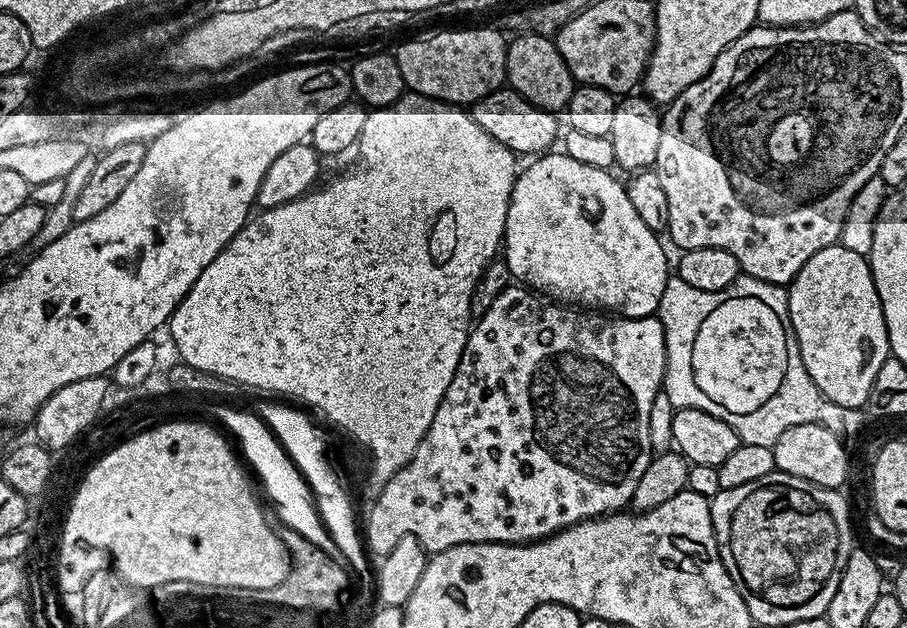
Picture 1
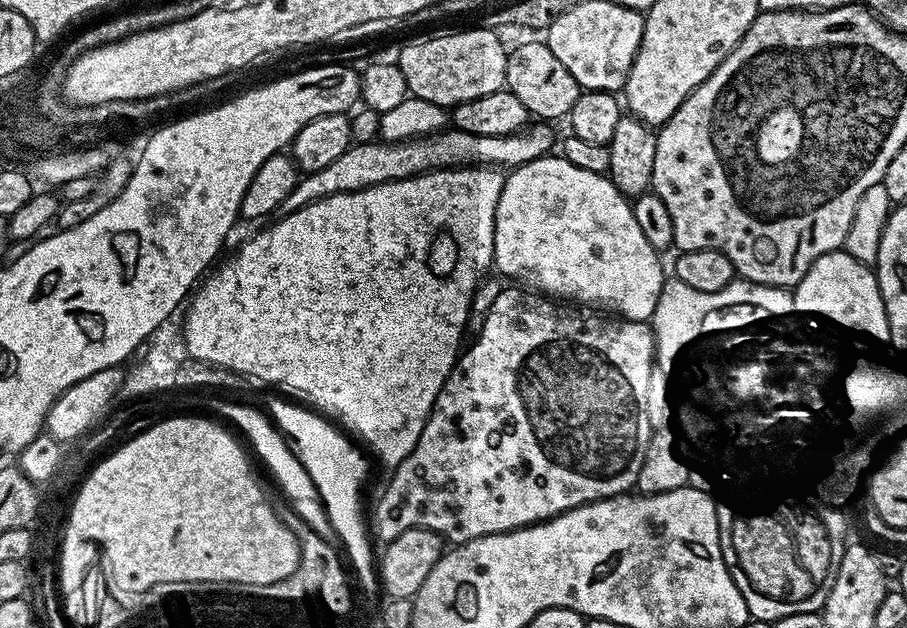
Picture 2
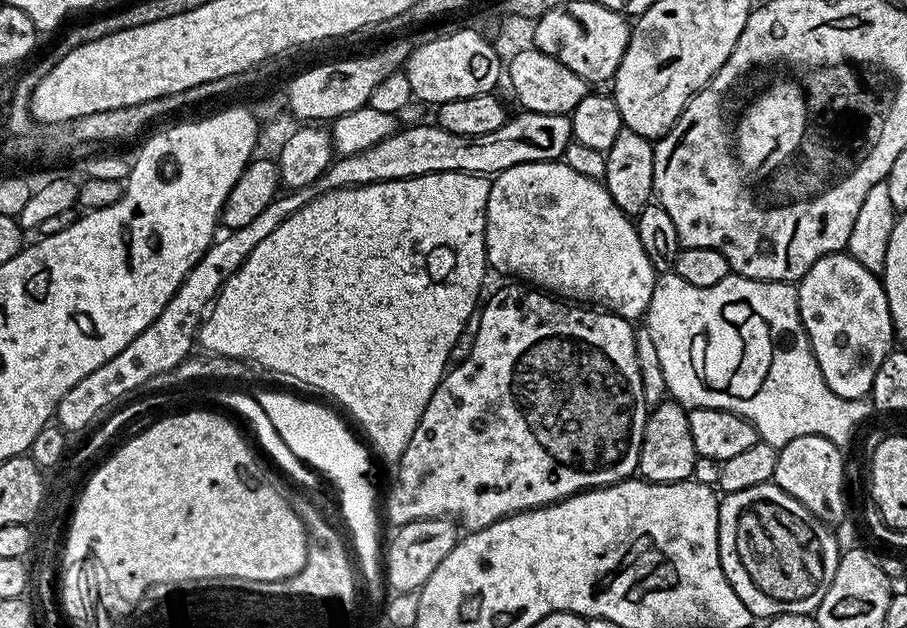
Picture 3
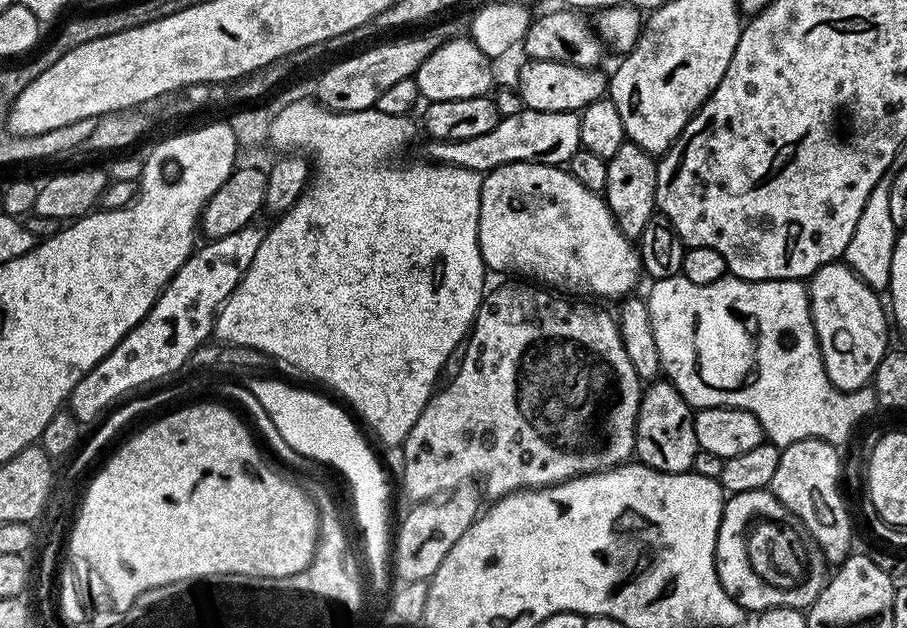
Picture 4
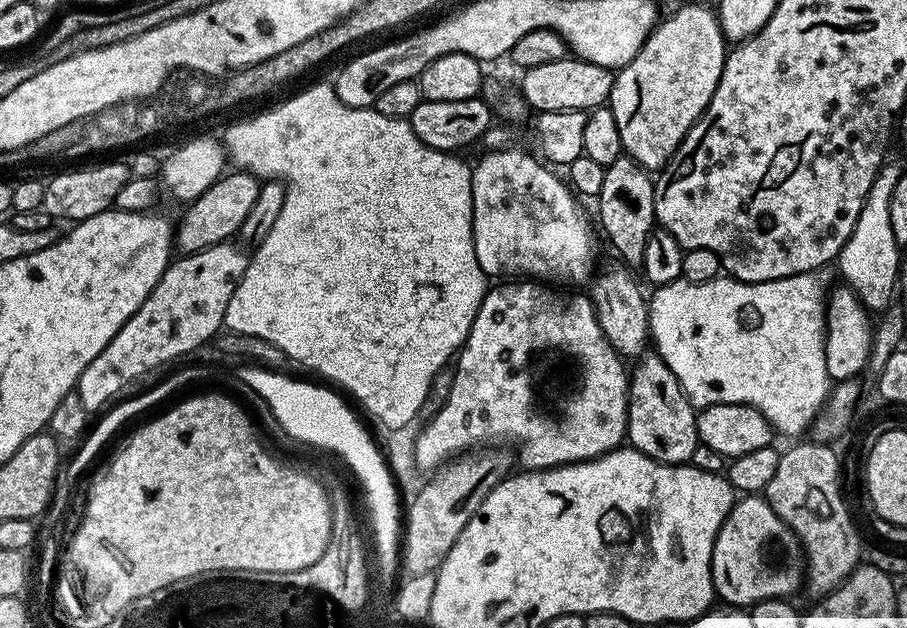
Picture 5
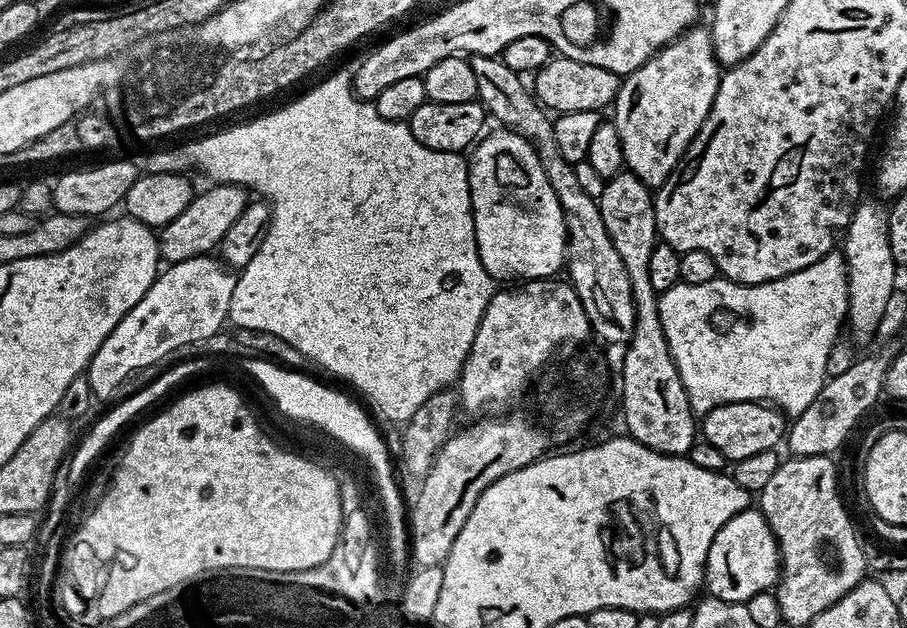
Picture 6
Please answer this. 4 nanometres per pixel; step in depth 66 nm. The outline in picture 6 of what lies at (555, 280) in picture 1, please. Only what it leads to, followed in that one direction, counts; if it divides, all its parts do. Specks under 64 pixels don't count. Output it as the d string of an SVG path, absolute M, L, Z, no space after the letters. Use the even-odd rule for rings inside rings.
M510 128L496 131L500 132L489 131L471 149L468 160L474 234L482 266L496 282L555 277L559 273L556 271L565 267L568 250L568 227L562 206L530 141Z

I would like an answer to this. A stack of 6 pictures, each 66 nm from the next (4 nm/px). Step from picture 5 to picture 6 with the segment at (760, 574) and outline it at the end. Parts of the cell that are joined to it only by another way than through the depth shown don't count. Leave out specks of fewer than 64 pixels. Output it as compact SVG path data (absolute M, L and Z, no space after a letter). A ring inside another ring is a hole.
M759 510L740 512L710 542L704 563L704 584L709 597L743 604L760 592L775 589L780 579L780 548L766 518Z

